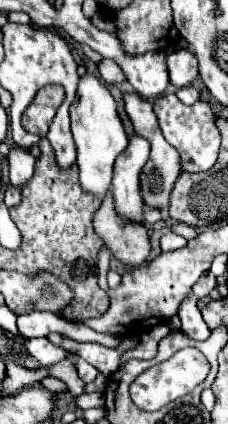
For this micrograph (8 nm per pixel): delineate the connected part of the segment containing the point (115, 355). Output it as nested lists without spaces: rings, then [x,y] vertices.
[[[51,333],[47,336],[47,339],[66,351],[76,353],[87,363],[95,365],[99,369],[99,373],[103,373],[105,377],[109,377],[111,373],[115,373],[119,369],[123,351],[129,351],[137,345],[135,337],[123,337],[117,347],[105,347],[105,345],[93,342],[79,343],[59,333]]]

